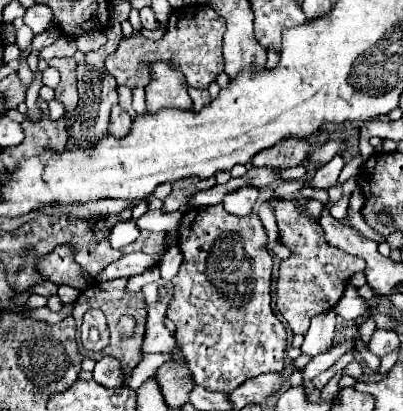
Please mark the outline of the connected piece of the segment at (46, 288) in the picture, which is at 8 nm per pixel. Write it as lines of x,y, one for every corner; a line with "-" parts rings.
41,281
41,283
33,285
29,289
29,293
37,293
37,295
43,295
43,297
53,297
57,293
57,285
51,283
51,281

